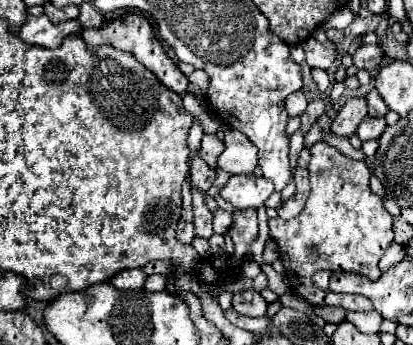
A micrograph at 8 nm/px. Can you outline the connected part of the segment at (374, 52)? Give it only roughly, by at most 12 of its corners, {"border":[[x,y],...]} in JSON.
{"border":[[377,44],[359,48],[353,54],[357,70],[373,72],[381,64]]}

